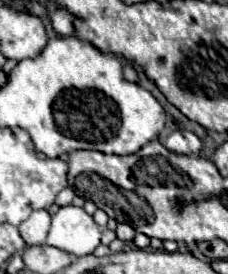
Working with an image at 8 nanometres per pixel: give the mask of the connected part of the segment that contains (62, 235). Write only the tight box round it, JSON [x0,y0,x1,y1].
[46,205,100,257]

